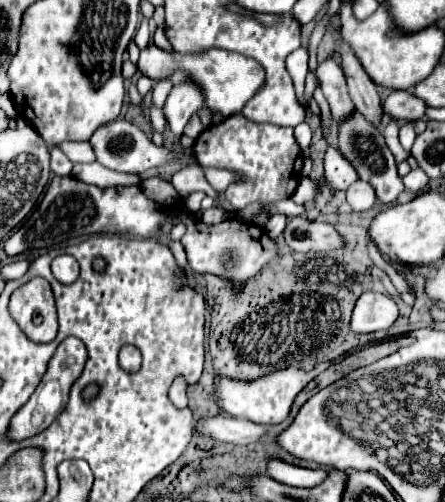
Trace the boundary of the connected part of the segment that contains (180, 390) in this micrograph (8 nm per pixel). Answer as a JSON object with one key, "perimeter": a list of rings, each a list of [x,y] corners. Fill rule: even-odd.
{"perimeter":[[[177,377],[170,390],[169,390],[169,398],[171,401],[174,401],[174,405],[178,407],[178,409],[184,409],[187,406],[187,384],[183,377]]]}

